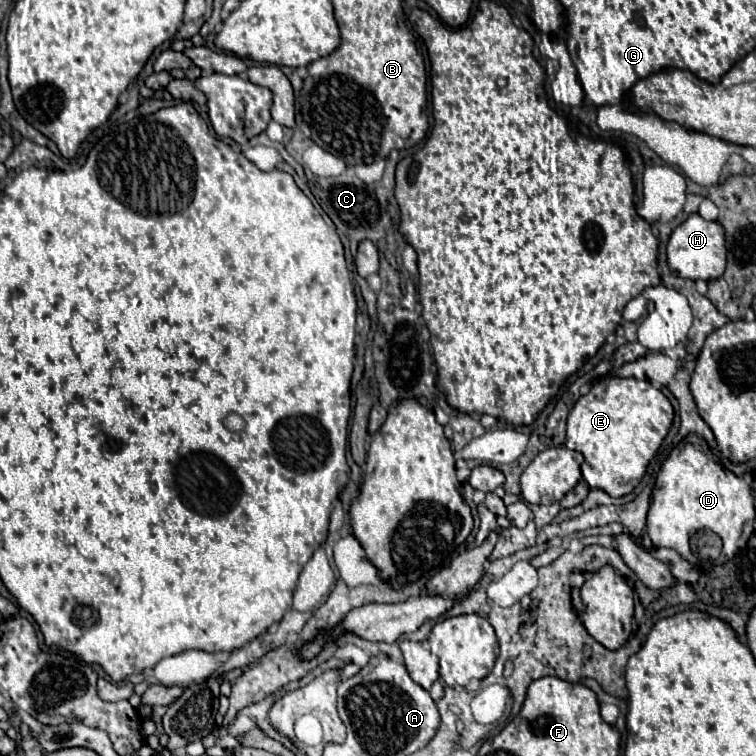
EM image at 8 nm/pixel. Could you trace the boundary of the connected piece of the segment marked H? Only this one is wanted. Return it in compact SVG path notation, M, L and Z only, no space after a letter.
M691 214L683 224L679 224L667 244L669 268L675 276L691 280L713 280L725 270L725 230L719 222L709 222L699 214Z

